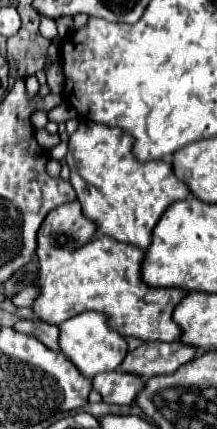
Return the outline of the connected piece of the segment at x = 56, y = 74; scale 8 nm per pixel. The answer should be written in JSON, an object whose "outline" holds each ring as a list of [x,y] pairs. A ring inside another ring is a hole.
{"outline":[[[59,60],[47,70],[47,86],[49,86],[49,90],[53,94],[61,94],[63,92],[63,68],[61,68]]]}

